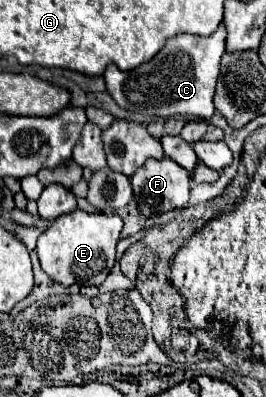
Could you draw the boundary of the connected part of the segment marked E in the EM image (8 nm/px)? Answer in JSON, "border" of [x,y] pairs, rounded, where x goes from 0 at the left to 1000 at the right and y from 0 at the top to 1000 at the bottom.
{"border":[[[286,524],[241,544],[218,544],[143,599],[143,650],[158,680],[241,720],[368,720],[398,705],[429,670],[436,610],[459,584],[459,549],[436,539],[316,534]]]}

